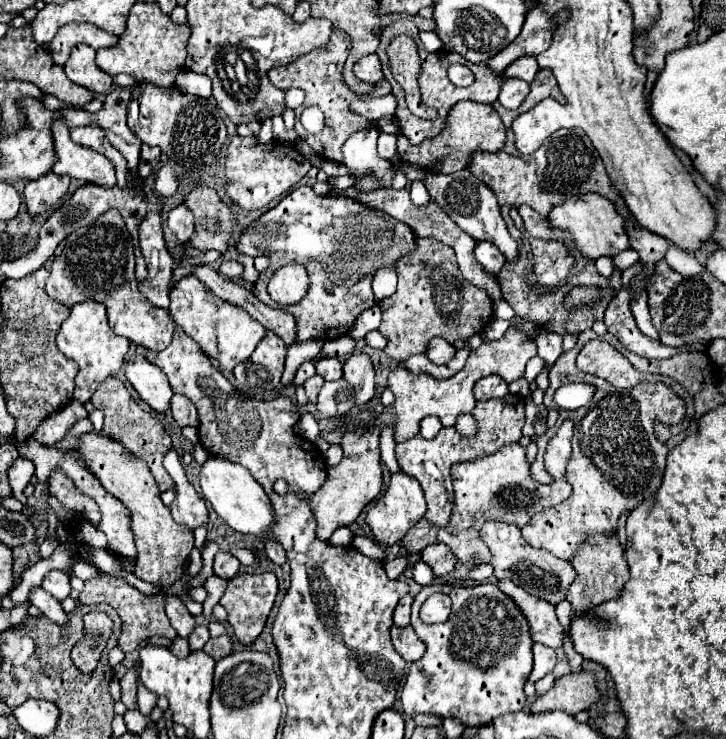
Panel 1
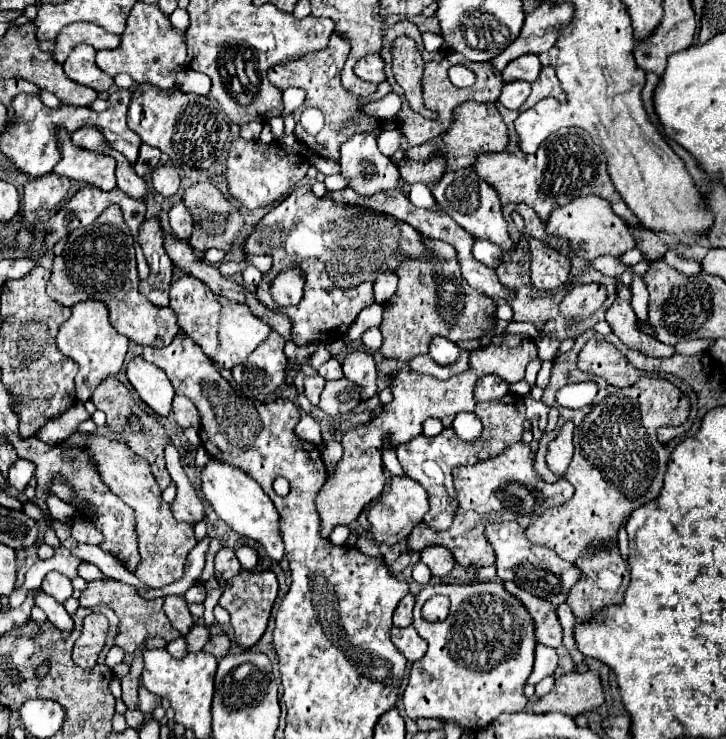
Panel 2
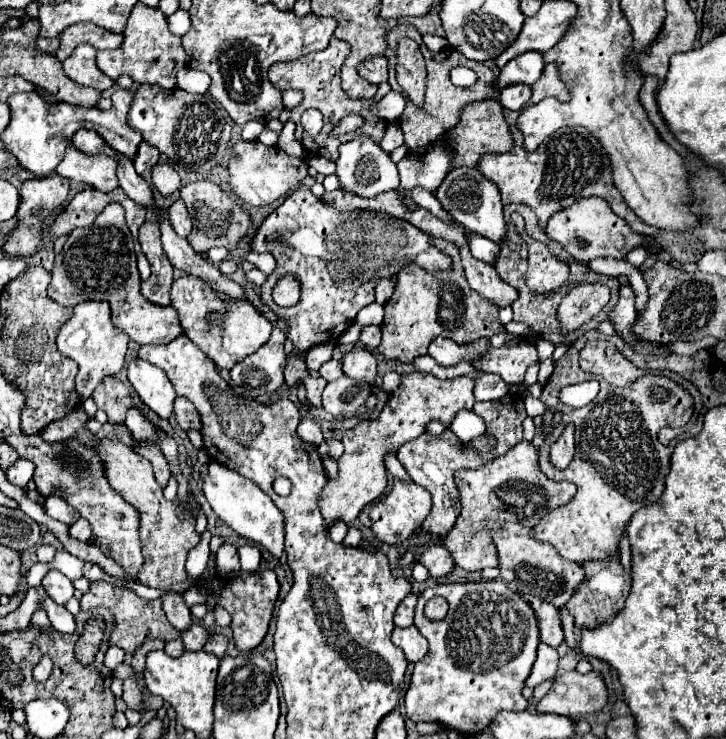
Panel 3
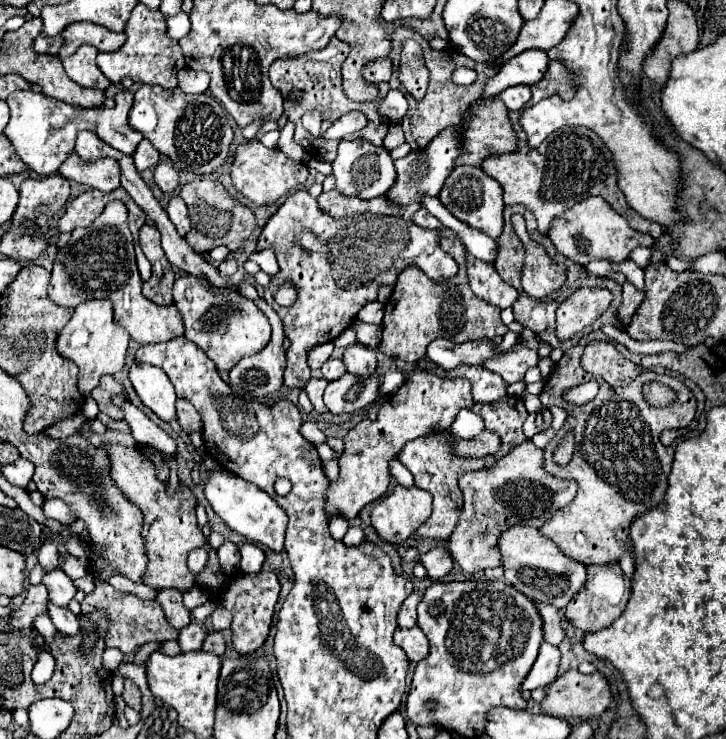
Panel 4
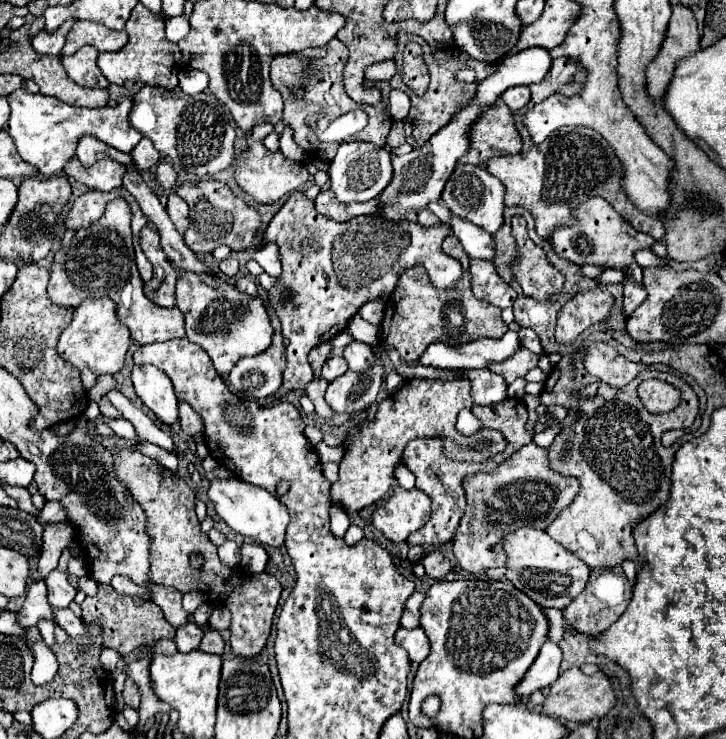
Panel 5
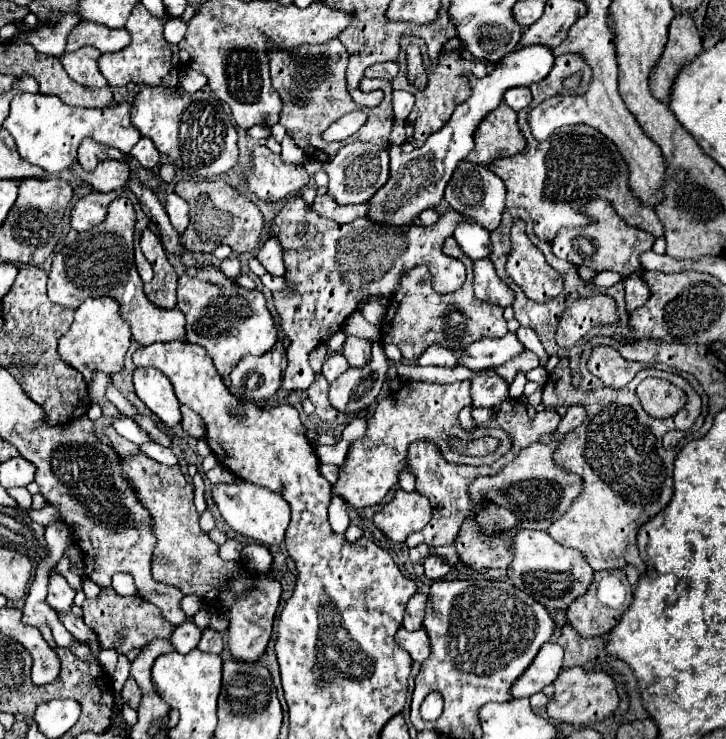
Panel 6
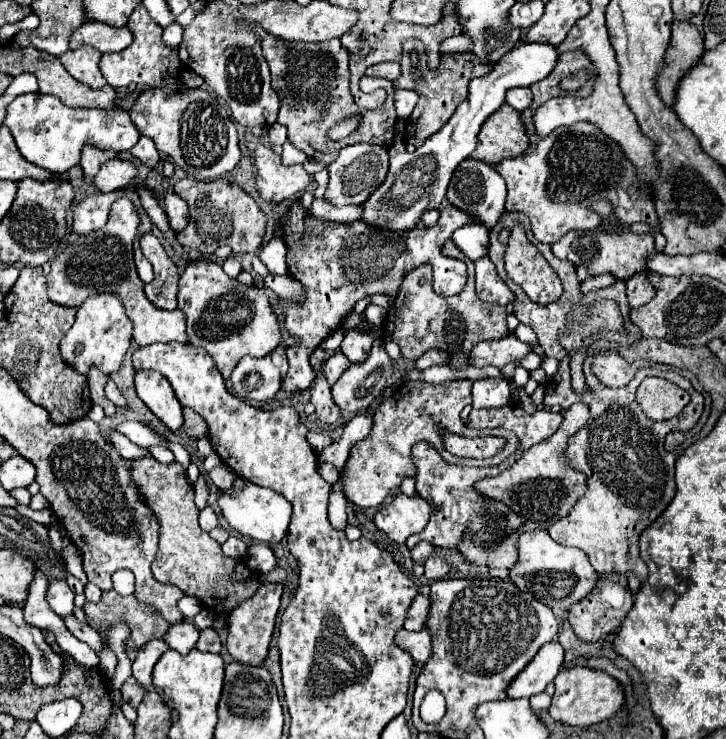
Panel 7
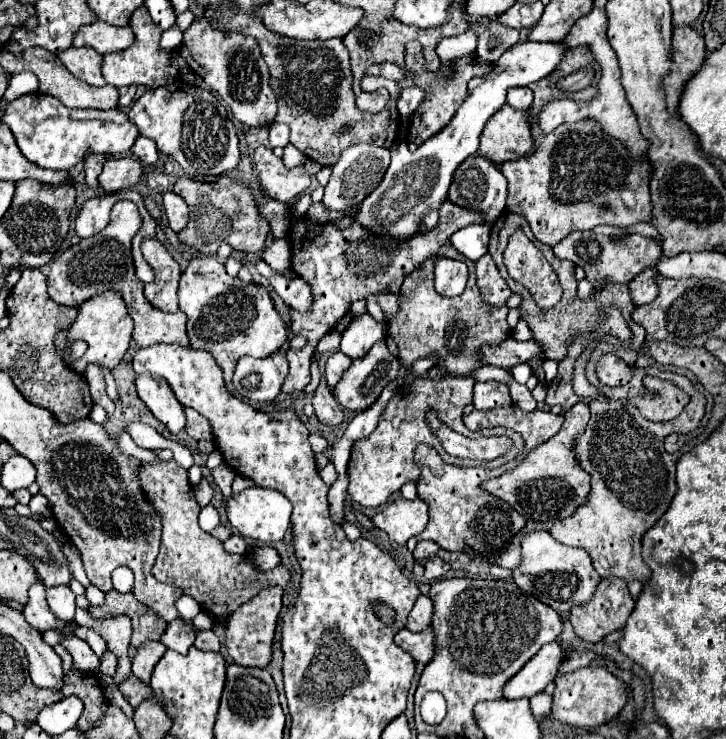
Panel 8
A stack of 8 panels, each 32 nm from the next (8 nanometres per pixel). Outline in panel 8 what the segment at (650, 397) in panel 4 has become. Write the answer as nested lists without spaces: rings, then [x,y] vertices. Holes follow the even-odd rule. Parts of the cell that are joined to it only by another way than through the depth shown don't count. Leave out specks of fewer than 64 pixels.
[[[648,376],[646,386],[652,388],[652,390],[658,390],[660,396],[656,400],[648,400],[648,398],[626,400],[626,404],[638,406],[642,416],[646,420],[652,420],[652,422],[668,422],[668,420],[676,418],[690,400],[686,392],[676,388],[672,382],[666,382],[666,380],[660,380],[660,378]]]

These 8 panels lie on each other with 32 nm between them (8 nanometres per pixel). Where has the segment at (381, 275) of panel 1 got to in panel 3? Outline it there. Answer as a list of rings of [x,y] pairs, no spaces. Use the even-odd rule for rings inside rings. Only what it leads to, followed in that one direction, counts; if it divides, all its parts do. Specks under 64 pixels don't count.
[[[392,278],[392,280],[380,280],[378,282],[378,286],[376,286],[376,302],[378,304],[384,304],[392,296],[394,284],[396,284],[396,278]]]

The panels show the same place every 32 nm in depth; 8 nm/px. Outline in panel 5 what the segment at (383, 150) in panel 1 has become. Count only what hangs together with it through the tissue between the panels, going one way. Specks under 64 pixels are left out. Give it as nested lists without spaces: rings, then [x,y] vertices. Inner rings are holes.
[[[392,124],[390,136],[386,140],[386,146],[396,148],[396,146],[402,146],[404,142],[406,142],[406,138],[404,138],[404,124]]]

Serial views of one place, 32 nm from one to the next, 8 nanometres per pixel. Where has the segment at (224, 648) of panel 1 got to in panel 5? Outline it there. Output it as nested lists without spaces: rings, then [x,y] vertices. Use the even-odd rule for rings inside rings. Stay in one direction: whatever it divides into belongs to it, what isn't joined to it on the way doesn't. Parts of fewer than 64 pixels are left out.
[[[206,628],[206,632],[204,632],[204,638],[202,638],[202,642],[200,642],[200,648],[204,650],[204,652],[212,652],[212,654],[222,654],[224,652],[224,640],[222,640],[222,636],[216,632],[216,630],[212,630],[212,628]]]

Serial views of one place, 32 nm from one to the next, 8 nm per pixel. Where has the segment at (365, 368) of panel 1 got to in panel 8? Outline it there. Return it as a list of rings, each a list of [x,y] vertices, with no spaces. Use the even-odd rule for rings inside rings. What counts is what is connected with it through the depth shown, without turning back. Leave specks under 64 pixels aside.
[[[368,312],[354,318],[350,326],[342,332],[340,350],[350,358],[364,356],[374,342],[384,340],[388,334],[388,324],[374,320]]]

